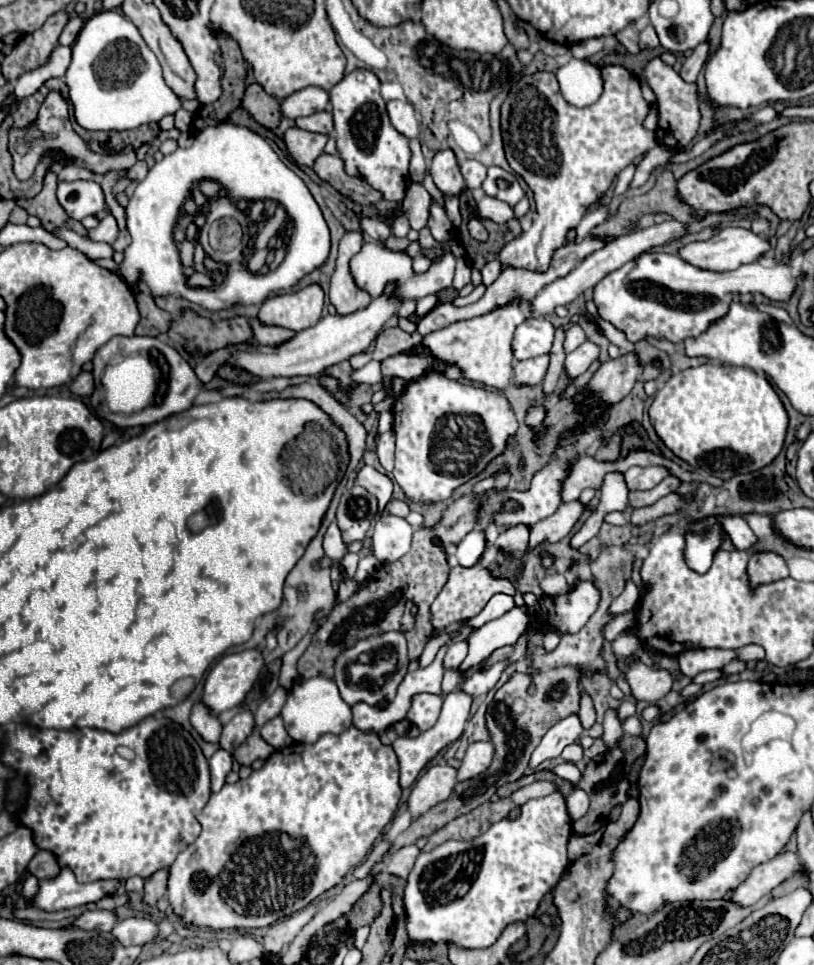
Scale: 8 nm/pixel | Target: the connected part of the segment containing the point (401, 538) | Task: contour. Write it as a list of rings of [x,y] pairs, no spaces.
[[[385,514],[373,528],[373,554],[381,564],[399,560],[411,546],[413,528],[399,516]]]

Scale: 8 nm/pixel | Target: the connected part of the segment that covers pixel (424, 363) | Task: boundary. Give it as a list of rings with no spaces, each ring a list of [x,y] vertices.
[[[401,354],[401,356],[389,356],[381,362],[381,372],[385,376],[399,376],[403,380],[417,380],[425,368],[437,368],[445,370],[447,366],[441,364],[433,356],[419,356],[419,354]]]

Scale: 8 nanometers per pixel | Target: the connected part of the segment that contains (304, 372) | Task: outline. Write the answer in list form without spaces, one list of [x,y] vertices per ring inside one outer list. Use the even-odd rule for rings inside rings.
[[[389,282],[383,290],[381,296],[373,298],[369,302],[367,308],[361,308],[357,312],[351,314],[329,314],[325,318],[321,318],[315,326],[297,332],[293,340],[289,340],[289,344],[281,344],[281,348],[265,348],[261,344],[253,344],[253,348],[223,348],[221,352],[213,352],[213,360],[205,360],[205,364],[197,364],[195,366],[195,376],[201,384],[207,384],[213,380],[213,368],[217,368],[217,360],[221,360],[221,356],[237,356],[237,364],[241,364],[241,368],[245,368],[247,372],[253,372],[259,378],[273,378],[273,376],[317,376],[319,372],[323,372],[325,368],[339,364],[343,360],[349,360],[353,354],[361,354],[365,352],[365,326],[371,322],[381,322],[381,320],[389,320],[393,316],[393,312],[397,312],[397,308],[401,306],[401,300],[397,296],[393,296],[395,286]]]

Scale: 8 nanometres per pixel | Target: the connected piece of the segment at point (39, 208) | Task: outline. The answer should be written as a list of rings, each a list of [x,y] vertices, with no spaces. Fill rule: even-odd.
[[[47,172],[45,182],[43,182],[43,190],[31,200],[17,200],[17,204],[23,206],[27,210],[27,214],[37,216],[41,220],[41,226],[47,232],[53,232],[59,226],[67,226],[81,236],[87,236],[87,230],[83,228],[83,224],[65,214],[65,210],[57,202],[55,190],[57,190],[57,176],[53,172]]]

